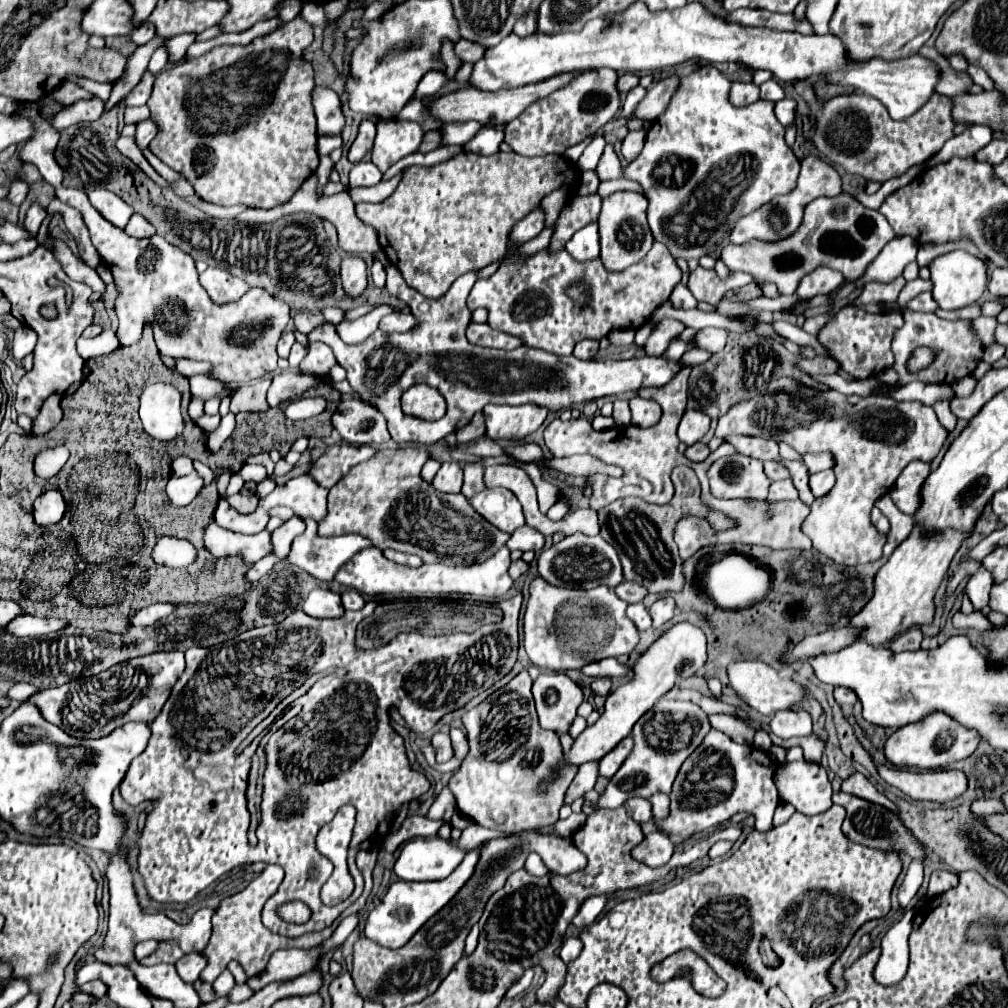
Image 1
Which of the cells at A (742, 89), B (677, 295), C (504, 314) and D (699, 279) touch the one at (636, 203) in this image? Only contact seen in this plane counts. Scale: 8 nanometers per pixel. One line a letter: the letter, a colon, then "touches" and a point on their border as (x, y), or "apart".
A: apart
B: apart
C: touches (629, 266)
D: apart

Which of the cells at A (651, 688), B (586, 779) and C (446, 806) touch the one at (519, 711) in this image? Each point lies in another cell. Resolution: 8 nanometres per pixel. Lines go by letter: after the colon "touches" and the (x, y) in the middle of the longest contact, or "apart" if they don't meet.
A: touches (560, 767)
B: touches (569, 786)
C: touches (453, 796)

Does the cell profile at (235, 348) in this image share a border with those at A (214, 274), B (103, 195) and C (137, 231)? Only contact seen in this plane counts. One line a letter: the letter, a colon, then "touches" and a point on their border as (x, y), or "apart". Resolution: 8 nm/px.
A: touches (216, 303)
B: touches (101, 213)
C: touches (136, 237)

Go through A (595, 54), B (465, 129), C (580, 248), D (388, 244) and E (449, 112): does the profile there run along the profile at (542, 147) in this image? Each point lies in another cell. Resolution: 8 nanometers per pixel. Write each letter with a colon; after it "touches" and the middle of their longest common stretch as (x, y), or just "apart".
A: touches (600, 68)
B: apart
C: apart
D: touches (534, 156)
E: touches (538, 99)

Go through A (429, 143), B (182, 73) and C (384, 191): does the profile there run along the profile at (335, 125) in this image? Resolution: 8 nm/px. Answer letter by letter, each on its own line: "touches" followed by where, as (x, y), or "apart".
A: apart
B: touches (313, 110)
C: apart

